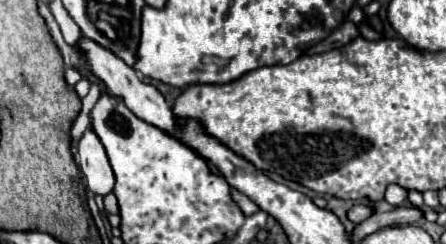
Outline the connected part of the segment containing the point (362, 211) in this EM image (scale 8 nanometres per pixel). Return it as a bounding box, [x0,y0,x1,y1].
[348,205,372,223]

